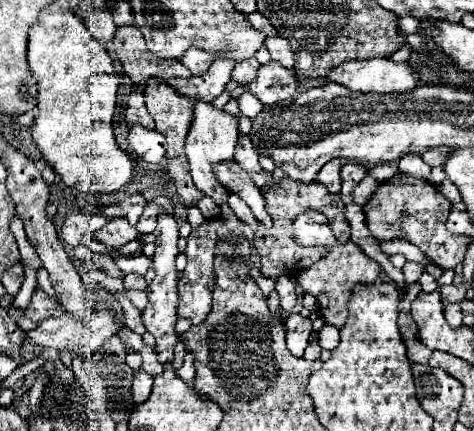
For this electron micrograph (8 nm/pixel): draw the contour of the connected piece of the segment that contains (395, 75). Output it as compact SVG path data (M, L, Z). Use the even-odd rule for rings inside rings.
M369 58L343 62L329 74L331 82L343 84L359 92L413 92L419 86L419 76L409 64L399 64L389 58Z

